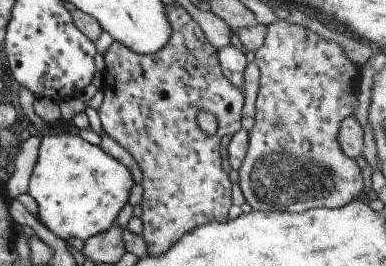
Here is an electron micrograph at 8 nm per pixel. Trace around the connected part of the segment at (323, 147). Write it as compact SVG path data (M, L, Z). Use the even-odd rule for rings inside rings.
M276 19L274 23L270 23L266 27L266 35L264 42L256 51L254 51L253 63L259 71L259 85L254 101L254 126L247 134L247 142L250 147L238 167L238 184L244 201L254 210L257 211L288 211L301 213L310 208L340 208L356 199L360 195L360 191L367 185L366 177L361 176L361 170L356 166L354 160L348 159L342 155L336 135L338 135L338 127L344 117L349 117L357 107L357 96L359 95L358 81L361 79L359 68L353 65L334 41L326 41L312 33L305 27L300 25L291 25L284 20Z

